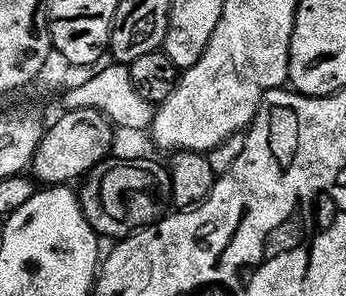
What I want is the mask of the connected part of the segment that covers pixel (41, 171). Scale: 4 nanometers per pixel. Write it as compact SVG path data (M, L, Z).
M89 107L65 110L52 124L43 128L40 143L30 164L30 175L40 185L68 185L79 175L109 158L112 145L113 124L102 113Z

